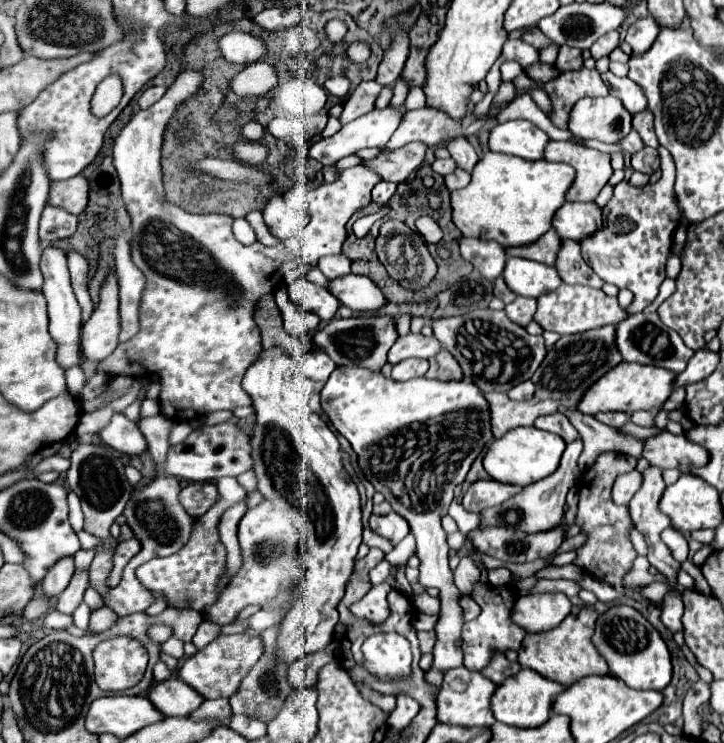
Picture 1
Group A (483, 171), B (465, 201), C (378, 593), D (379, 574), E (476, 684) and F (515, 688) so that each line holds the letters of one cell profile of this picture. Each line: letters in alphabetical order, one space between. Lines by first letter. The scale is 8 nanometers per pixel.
A B
C
D
E
F

